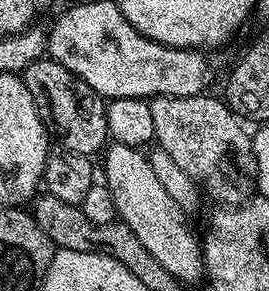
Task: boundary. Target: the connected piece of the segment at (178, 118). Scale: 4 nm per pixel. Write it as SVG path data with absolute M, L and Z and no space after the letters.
M220 96L154 97L149 101L151 119L155 119L156 144L175 159L176 166L203 186L221 207L244 205L251 196L251 185L241 177L232 177L221 170L229 153L229 145L237 145L242 122Z

